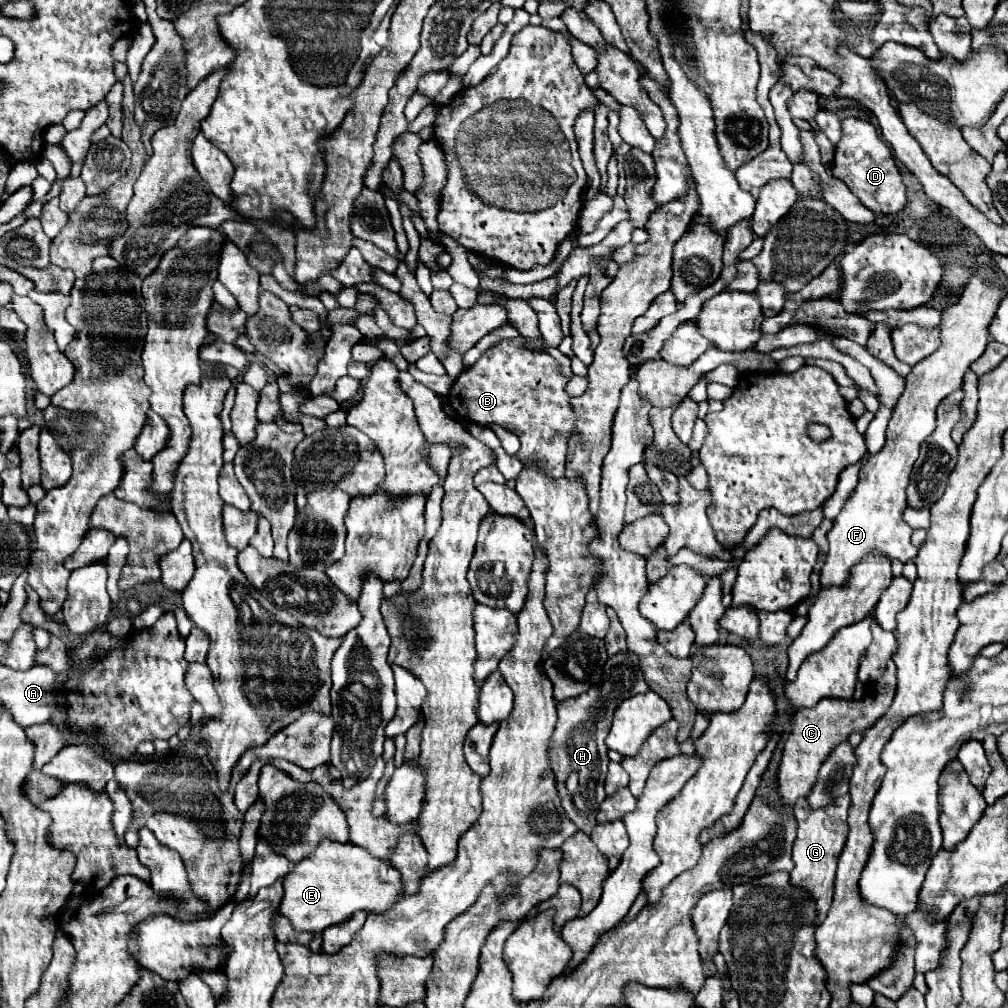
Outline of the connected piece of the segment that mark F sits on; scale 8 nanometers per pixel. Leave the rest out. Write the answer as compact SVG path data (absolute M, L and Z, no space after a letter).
M975 271L965 285L957 303L949 305L941 313L941 345L935 353L921 359L905 377L907 387L893 407L893 415L887 425L887 441L879 453L875 453L859 471L859 483L833 521L829 539L829 555L821 569L821 589L843 587L855 567L871 551L879 551L887 559L909 561L915 557L917 547L911 545L913 529L905 523L903 511L907 509L905 489L909 485L911 465L919 455L921 443L935 431L935 409L943 397L961 389L963 375L989 343L989 323L1001 303L1005 289L987 281Z

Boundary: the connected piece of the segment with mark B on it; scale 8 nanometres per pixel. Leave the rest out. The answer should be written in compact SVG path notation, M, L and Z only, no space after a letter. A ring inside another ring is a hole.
M521 337L501 341L469 369L455 379L449 405L459 417L471 419L473 423L489 427L497 423L515 431L521 441L517 453L519 461L539 461L545 465L547 475L563 477L565 457L571 433L575 433L575 411L569 405L569 393L565 385L569 377L561 373L561 365L547 353L533 353L525 347ZM515 427L515 429L513 429Z

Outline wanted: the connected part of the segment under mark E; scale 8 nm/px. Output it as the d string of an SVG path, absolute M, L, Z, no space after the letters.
M321 841L319 849L311 853L307 859L297 863L293 871L289 871L283 877L283 899L279 905L279 913L291 919L297 931L309 931L309 933L321 933L323 929L345 923L353 917L357 911L367 913L385 913L389 911L405 893L403 893L403 879L401 873L387 861L373 857L367 849L353 845L353 843L337 843L337 841Z

